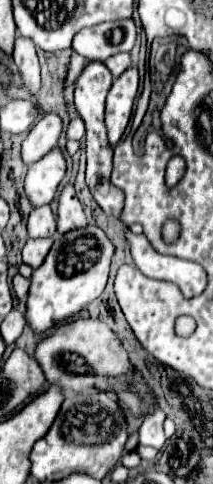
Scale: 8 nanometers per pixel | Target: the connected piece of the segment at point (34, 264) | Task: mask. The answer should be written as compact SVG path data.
M45 238L45 240L27 240L27 244L23 246L23 262L29 264L31 268L39 268L39 264L43 264L51 244L53 244L51 238Z

